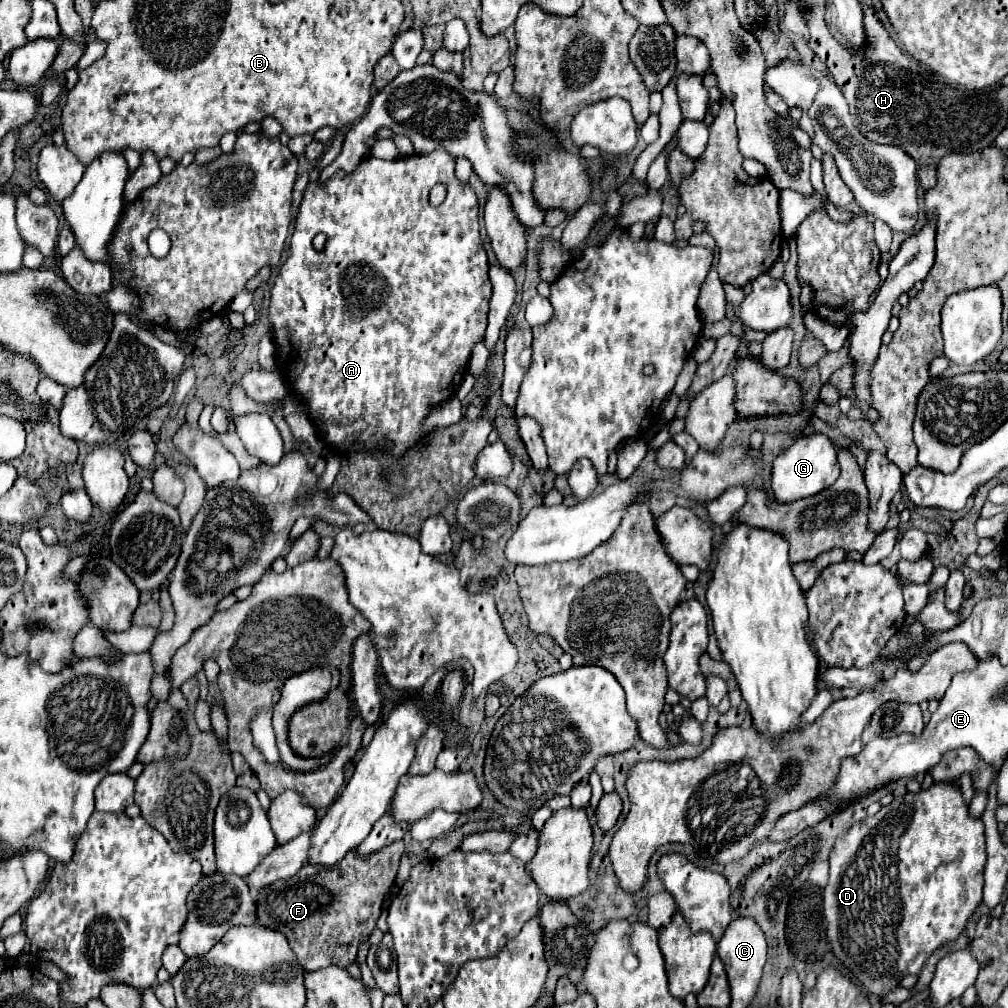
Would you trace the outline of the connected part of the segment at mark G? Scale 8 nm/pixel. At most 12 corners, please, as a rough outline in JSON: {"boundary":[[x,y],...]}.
{"boundary":[[825,434],[799,436],[773,460],[771,492],[795,502],[839,476]]}

